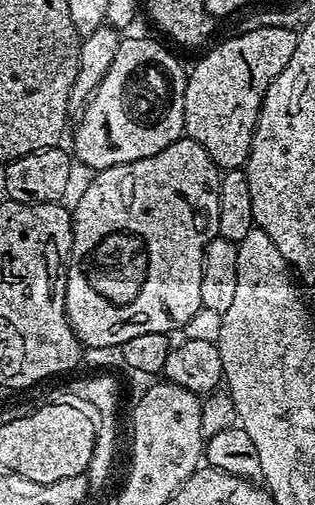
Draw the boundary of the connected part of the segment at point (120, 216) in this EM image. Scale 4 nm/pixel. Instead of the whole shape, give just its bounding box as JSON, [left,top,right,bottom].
[62,138,222,349]

